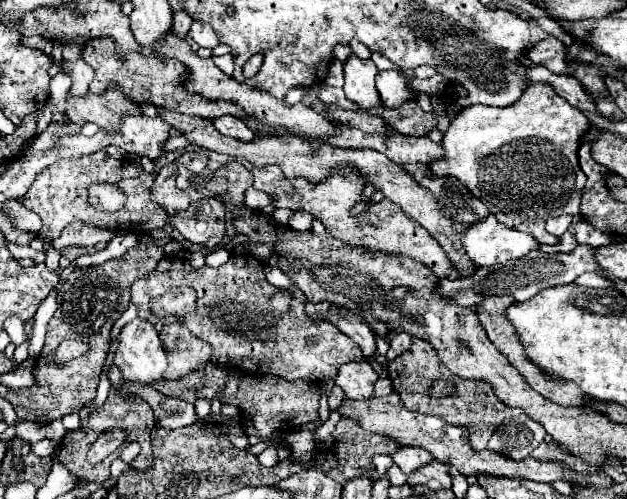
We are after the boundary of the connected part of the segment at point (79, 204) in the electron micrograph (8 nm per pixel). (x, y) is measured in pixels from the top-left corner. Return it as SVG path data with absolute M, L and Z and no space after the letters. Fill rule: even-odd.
M105 150L95 152L91 156L81 156L73 160L63 160L55 162L53 166L45 168L31 188L25 194L23 206L37 212L43 220L43 228L39 232L41 240L55 240L59 238L61 230L69 226L71 222L93 222L99 228L111 228L111 230L139 230L139 232L151 232L155 228L161 228L165 224L166 217L169 217L166 211L150 198L151 187L156 177L156 172L161 168L162 161L153 160L155 165L154 172L151 175L145 173L145 170L139 166L133 166L131 158L113 158ZM93 182L113 182L125 190L125 206L115 212L115 214L97 214L95 208L87 202L87 188Z

